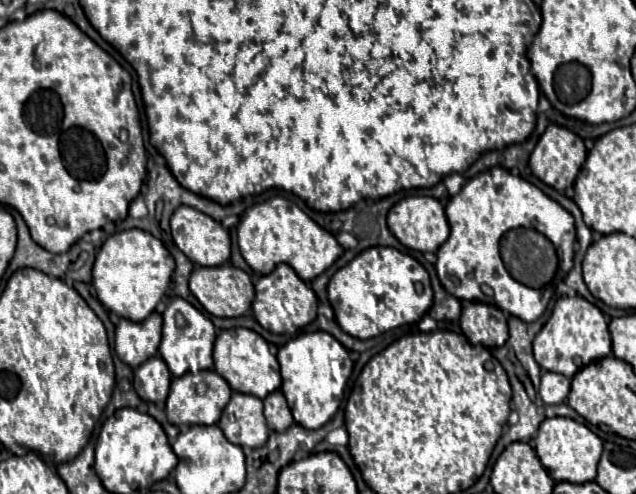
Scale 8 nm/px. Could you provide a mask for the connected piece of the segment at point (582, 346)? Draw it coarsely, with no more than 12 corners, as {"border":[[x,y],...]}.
{"border":[[562,297],[534,339],[536,363],[574,377],[612,353],[608,323]]}

